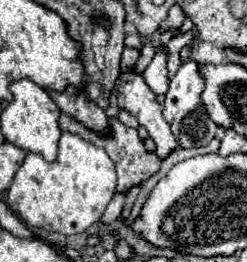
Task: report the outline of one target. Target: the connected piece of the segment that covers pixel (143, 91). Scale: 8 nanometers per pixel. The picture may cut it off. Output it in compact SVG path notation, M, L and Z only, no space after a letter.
M134 69L120 73L116 89L118 107L134 115L138 123L148 129L150 137L156 143L156 155L162 159L168 153L172 153L178 147L178 143L170 131L170 125L162 117L162 107L158 103L156 93L146 85L142 73L136 73Z

